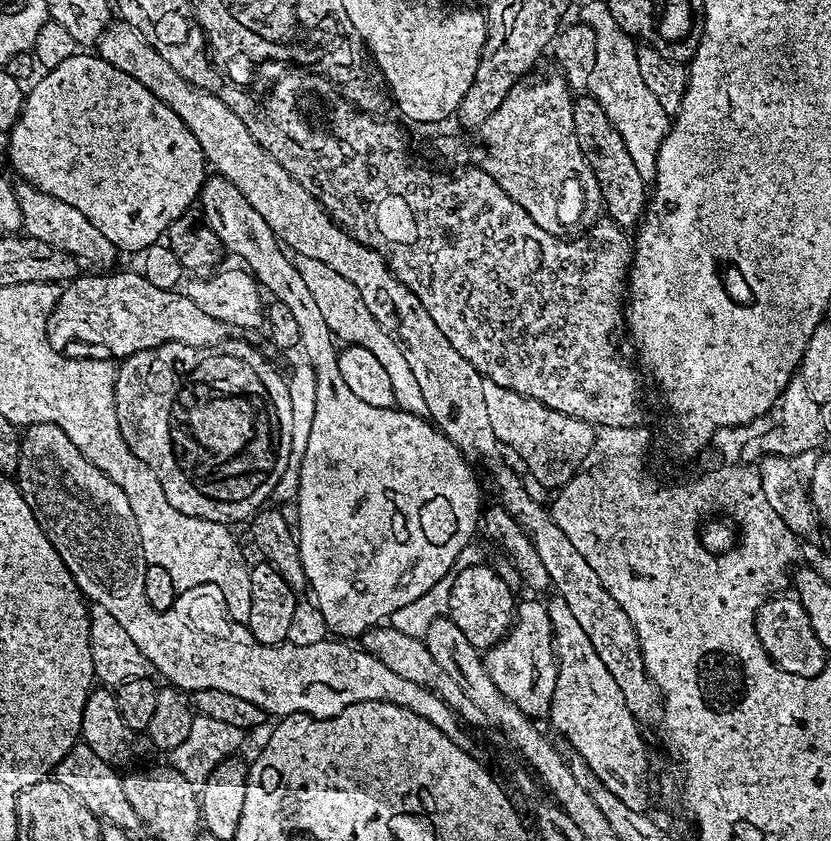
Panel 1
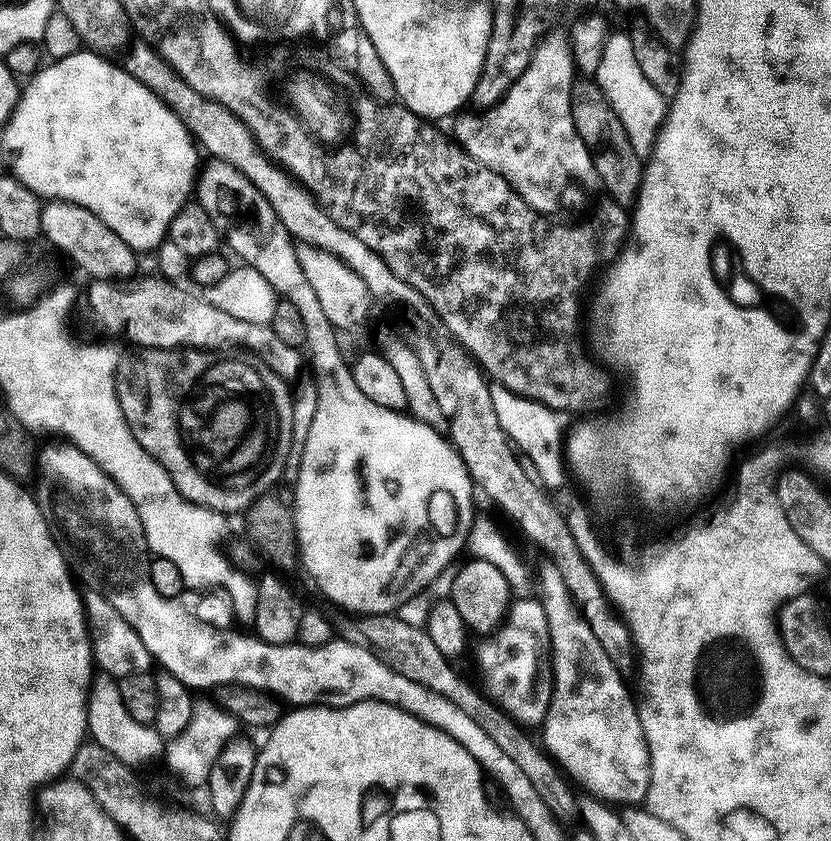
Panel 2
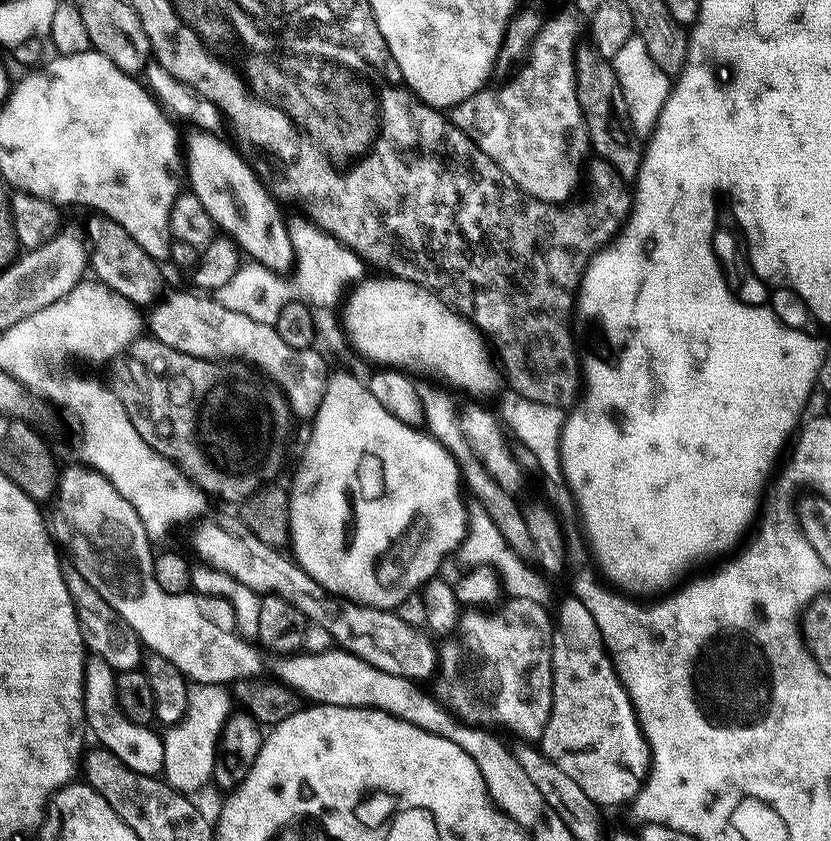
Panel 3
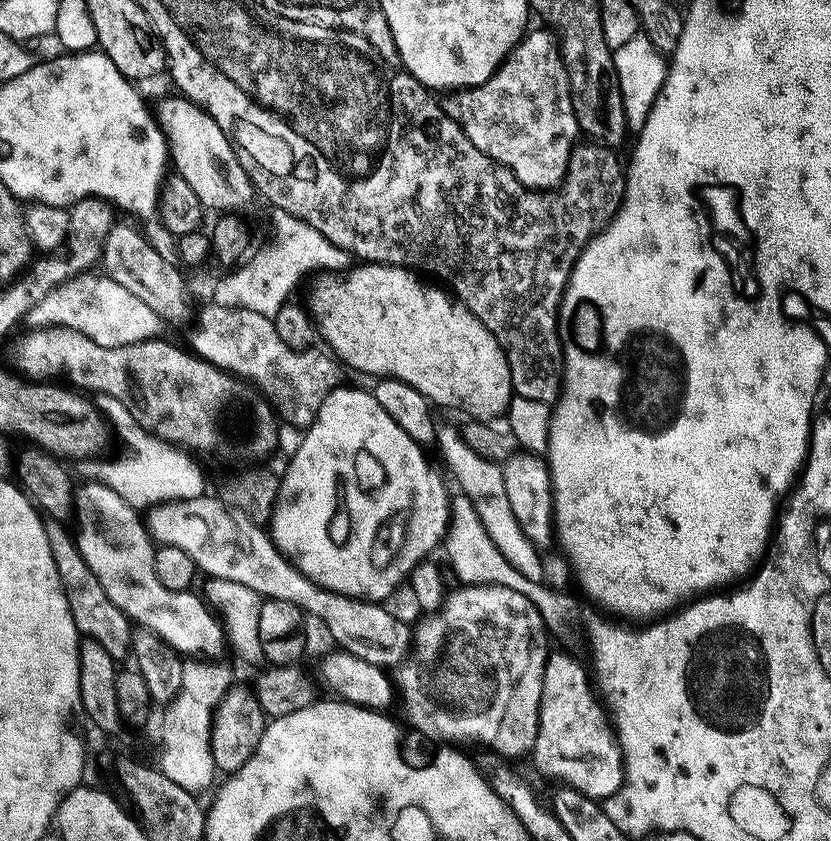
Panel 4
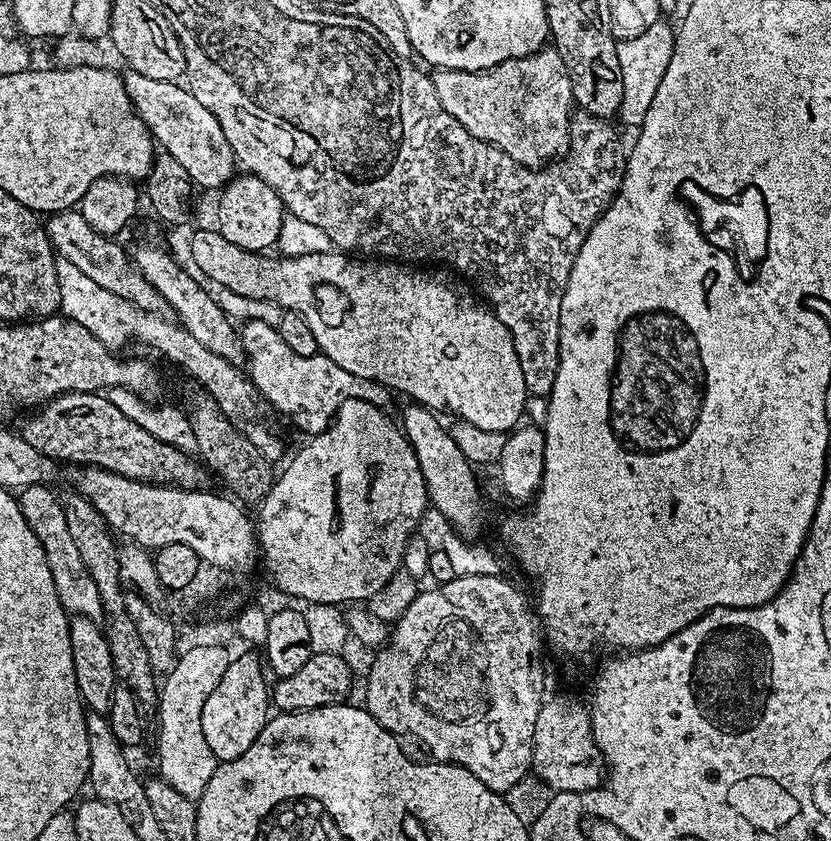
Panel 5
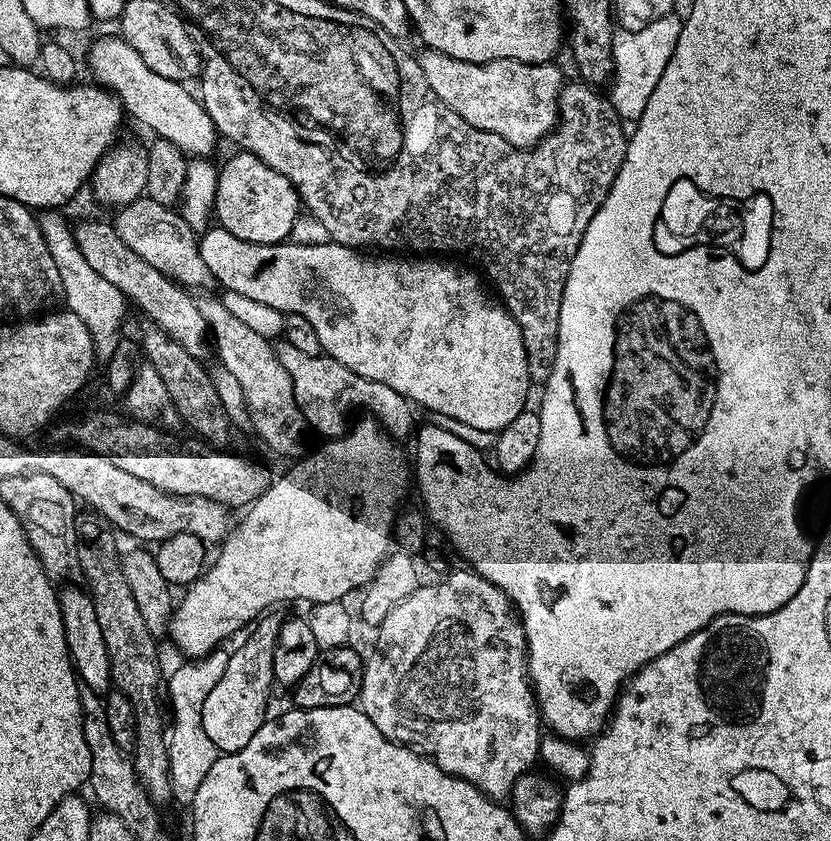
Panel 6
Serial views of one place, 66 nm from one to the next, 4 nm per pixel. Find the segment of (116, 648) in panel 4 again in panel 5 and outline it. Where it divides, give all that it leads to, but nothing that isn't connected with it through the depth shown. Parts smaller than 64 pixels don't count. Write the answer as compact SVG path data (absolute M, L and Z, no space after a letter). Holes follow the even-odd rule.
M31 484L19 493L20 509L42 550L46 554L46 562L50 566L50 578L54 578L54 590L62 602L64 611L75 616L85 616L97 622L105 619L102 594L98 590L94 578L90 578L90 570L86 570L86 562L82 562L82 554L78 554L78 546L70 534L70 526L66 526L63 499L51 492L51 487L43 484Z

